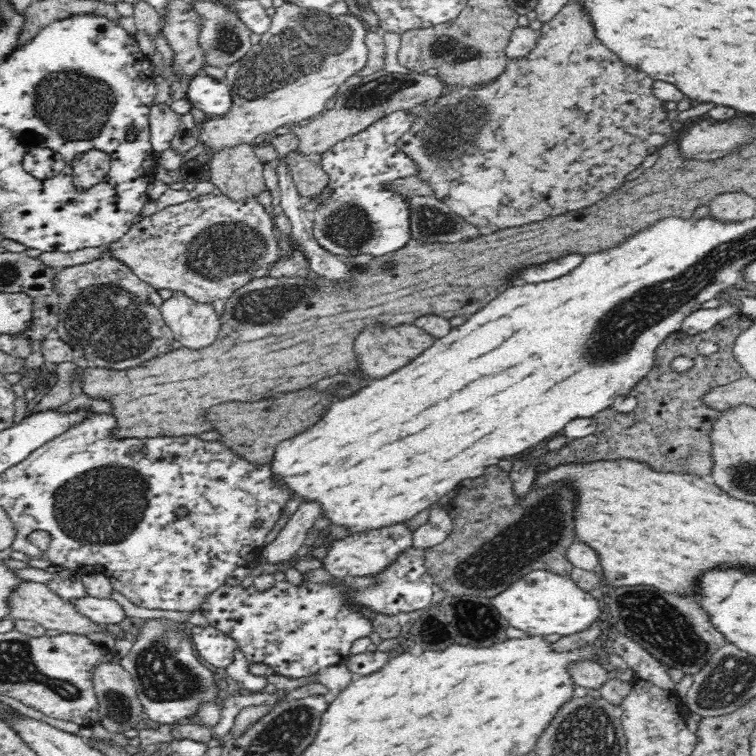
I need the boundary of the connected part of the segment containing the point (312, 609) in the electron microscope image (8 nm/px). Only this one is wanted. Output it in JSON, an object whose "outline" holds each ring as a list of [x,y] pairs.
{"outline":[[[410,546],[376,575],[352,576],[345,577],[344,580],[320,583],[302,580],[300,585],[294,585],[290,581],[275,582],[266,591],[260,591],[253,585],[248,589],[242,588],[241,585],[224,584],[206,596],[199,612],[212,626],[237,643],[249,663],[266,664],[277,674],[288,678],[304,678],[316,674],[320,668],[346,664],[355,641],[366,639],[376,631],[374,620],[371,618],[373,615],[396,616],[400,612],[416,612],[429,608],[432,605],[435,583],[424,561],[425,549]]]}

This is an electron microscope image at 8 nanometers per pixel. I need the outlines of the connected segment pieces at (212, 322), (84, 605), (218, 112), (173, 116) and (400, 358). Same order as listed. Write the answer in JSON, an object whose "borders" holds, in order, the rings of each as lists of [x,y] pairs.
{"borders":[[[[173,291],[160,310],[182,347],[203,349],[216,342],[221,322],[212,304],[197,303],[184,293]]],[[[88,597],[80,598],[72,602],[80,613],[88,617],[90,620],[102,623],[104,625],[115,626],[118,622],[122,622],[126,617],[124,608],[113,599]]],[[[206,74],[196,75],[191,80],[186,98],[196,109],[214,117],[228,114],[234,104],[231,88],[227,83]]],[[[169,102],[156,104],[156,106],[151,107],[149,122],[152,132],[151,143],[155,152],[168,150],[174,136],[177,134],[181,115],[172,111]]],[[[402,325],[398,327],[376,328],[368,327],[366,331],[362,332],[355,340],[355,352],[359,356],[359,366],[362,370],[358,372],[365,378],[384,378],[399,370],[404,365],[412,362],[417,356],[420,356],[427,348],[434,344],[435,338],[428,335],[426,331],[414,325]]]]}

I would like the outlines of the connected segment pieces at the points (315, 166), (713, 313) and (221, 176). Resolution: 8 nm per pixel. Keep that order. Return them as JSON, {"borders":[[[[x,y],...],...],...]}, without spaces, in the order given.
{"borders":[[[[299,147],[284,158],[296,190],[306,201],[320,196],[330,183],[322,159],[322,154],[318,152],[305,154],[299,151]]],[[[721,304],[719,307],[700,309],[684,319],[681,330],[694,336],[714,329],[720,322],[727,322],[734,316],[739,316],[742,309],[732,304]]],[[[250,142],[212,149],[211,183],[232,200],[258,197],[266,188],[262,160],[256,158]]]]}

